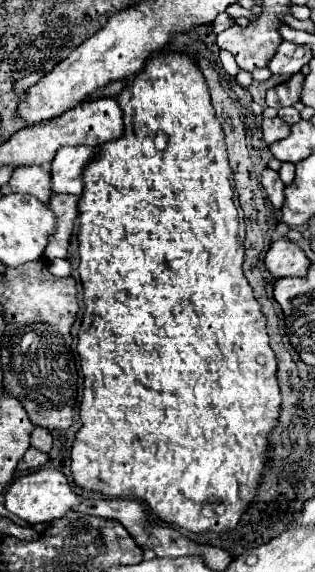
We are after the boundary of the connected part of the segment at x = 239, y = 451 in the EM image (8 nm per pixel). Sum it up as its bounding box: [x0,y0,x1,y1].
[72,51,280,535]

